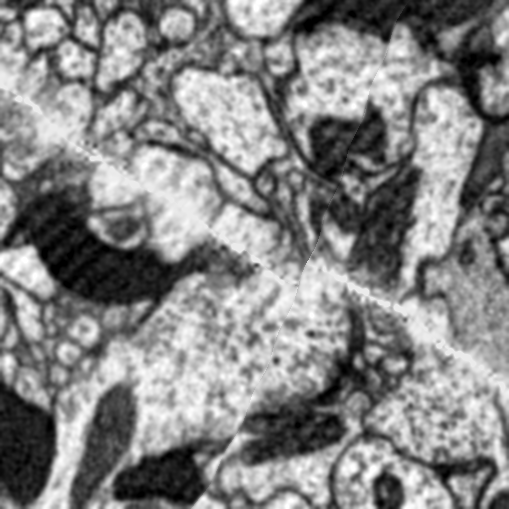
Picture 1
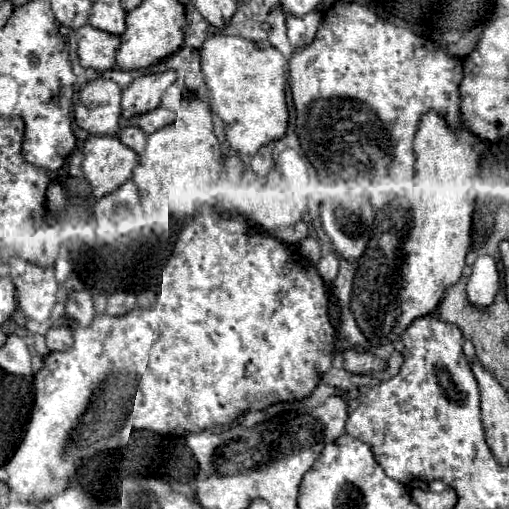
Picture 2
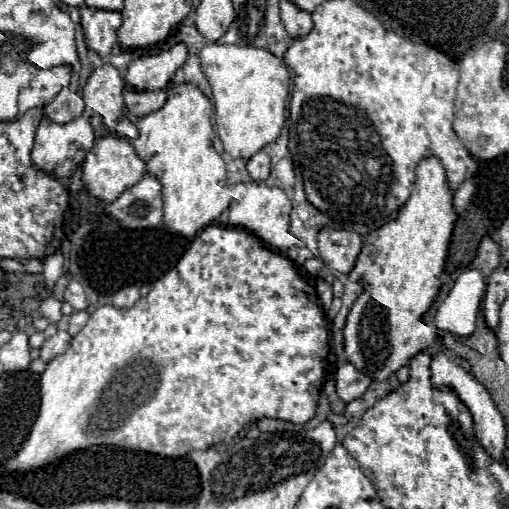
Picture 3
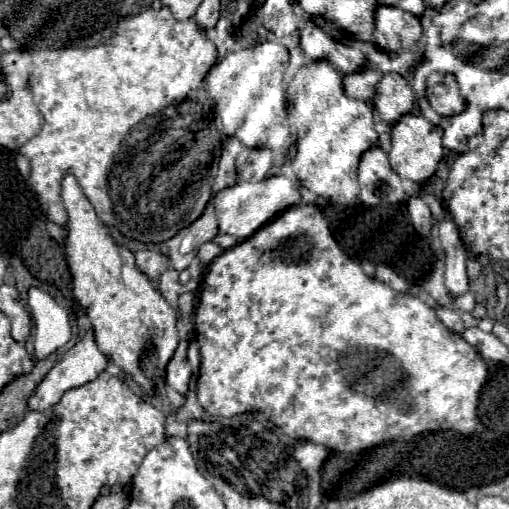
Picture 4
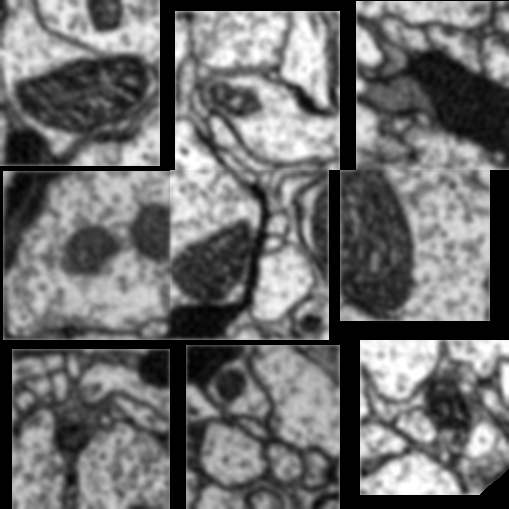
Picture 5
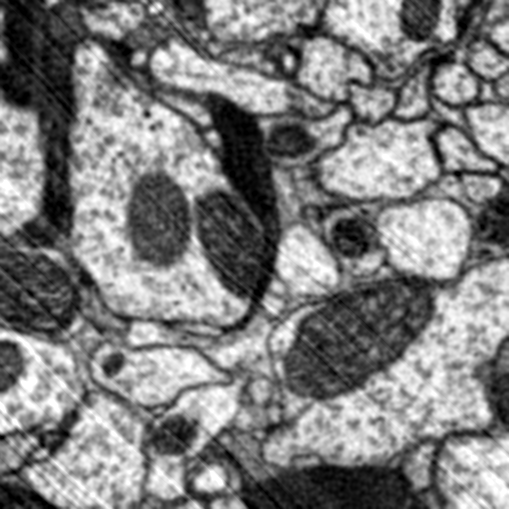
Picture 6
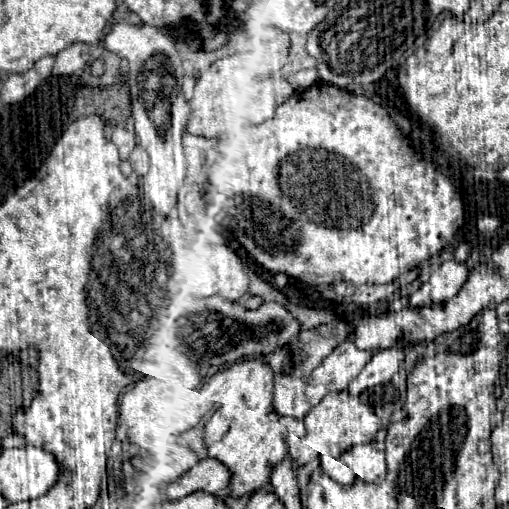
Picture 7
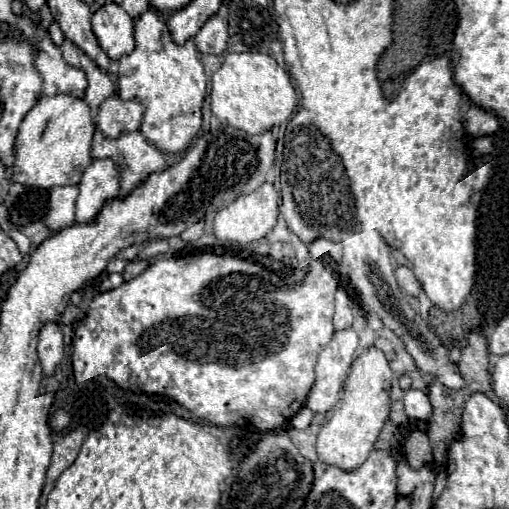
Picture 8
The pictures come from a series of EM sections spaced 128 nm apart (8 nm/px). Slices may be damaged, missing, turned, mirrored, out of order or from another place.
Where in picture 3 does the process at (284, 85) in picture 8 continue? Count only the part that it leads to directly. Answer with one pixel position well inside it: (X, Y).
(251, 89)

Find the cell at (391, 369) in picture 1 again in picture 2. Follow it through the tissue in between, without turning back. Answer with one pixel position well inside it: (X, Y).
(356, 363)

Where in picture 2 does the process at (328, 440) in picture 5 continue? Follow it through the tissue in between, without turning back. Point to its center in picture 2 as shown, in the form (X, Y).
(180, 159)

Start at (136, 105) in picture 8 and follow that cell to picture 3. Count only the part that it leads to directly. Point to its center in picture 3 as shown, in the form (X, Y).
(103, 96)

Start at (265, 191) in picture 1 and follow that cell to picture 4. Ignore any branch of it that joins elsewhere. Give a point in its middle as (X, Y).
(252, 165)

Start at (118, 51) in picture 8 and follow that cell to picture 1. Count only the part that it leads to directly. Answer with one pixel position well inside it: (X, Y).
(73, 62)

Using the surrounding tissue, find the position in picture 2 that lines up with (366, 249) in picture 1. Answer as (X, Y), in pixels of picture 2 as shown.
(375, 256)

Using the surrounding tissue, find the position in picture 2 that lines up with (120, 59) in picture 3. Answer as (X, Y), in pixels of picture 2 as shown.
(122, 74)

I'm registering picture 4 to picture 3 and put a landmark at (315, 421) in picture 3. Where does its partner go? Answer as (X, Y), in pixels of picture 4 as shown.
(198, 410)

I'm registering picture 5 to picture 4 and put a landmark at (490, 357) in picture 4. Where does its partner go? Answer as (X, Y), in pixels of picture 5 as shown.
(34, 358)

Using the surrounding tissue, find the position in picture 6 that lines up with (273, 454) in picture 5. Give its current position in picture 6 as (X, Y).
(363, 101)

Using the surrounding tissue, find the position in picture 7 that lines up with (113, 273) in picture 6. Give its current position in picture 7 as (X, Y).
(322, 118)

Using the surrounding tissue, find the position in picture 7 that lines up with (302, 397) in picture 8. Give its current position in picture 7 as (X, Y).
(297, 98)

